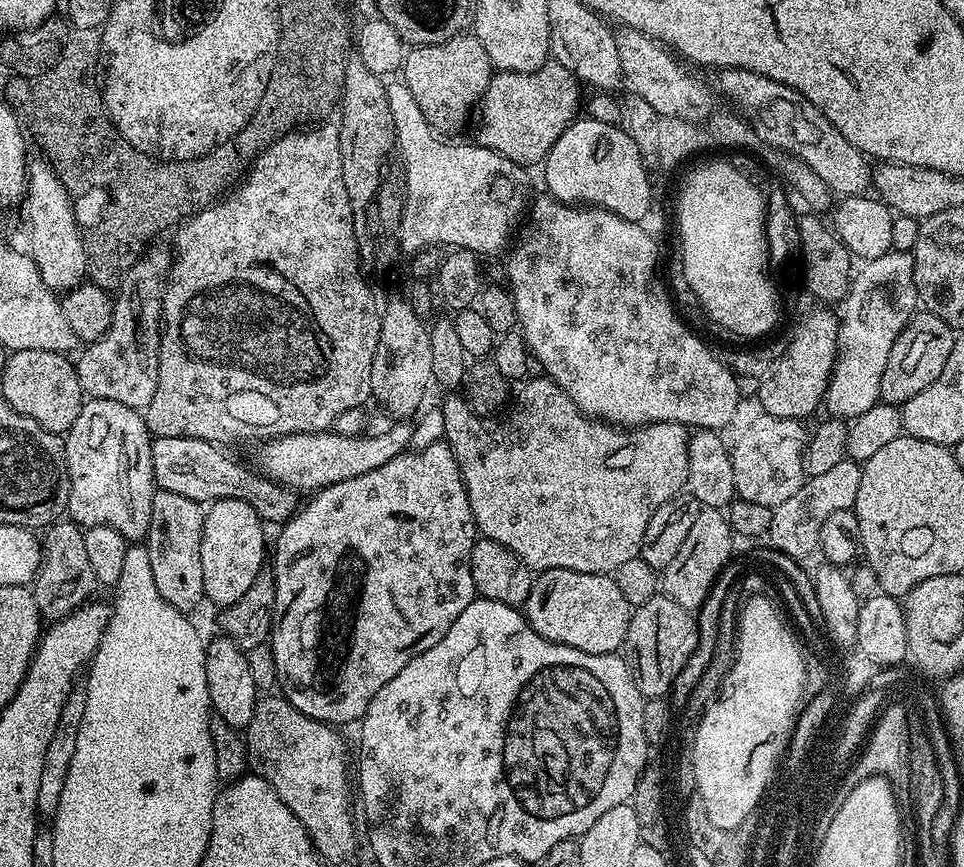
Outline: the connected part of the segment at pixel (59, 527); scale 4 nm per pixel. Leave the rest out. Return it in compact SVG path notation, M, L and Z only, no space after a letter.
M57 522L43 533L40 568L31 585L32 597L40 607L40 615L48 622L61 620L75 608L89 603L93 599L92 591L97 591L98 588L94 569L90 566L90 557L86 555L86 542L81 525L75 522L64 523Z

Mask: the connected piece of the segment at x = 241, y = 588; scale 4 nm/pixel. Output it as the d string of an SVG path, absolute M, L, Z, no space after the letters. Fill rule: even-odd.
M222 498L207 505L202 530L202 586L209 601L227 606L238 602L238 598L254 586L254 578L266 568L264 529L265 522L249 502Z

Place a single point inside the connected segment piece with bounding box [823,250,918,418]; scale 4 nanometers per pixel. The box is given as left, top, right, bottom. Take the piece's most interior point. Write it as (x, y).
(881, 299)

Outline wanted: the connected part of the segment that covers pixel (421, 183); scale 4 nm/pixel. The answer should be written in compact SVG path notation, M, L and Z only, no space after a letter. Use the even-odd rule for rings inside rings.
M403 82L389 83L385 92L393 115L395 143L398 150L400 148L401 158L408 163L402 179L404 213L398 235L399 247L409 254L429 246L465 248L484 258L495 252L503 253L530 200L525 165L510 162L510 158L475 142L447 144L444 141L447 139L434 134L426 122L426 114L418 110L414 94L410 94Z

